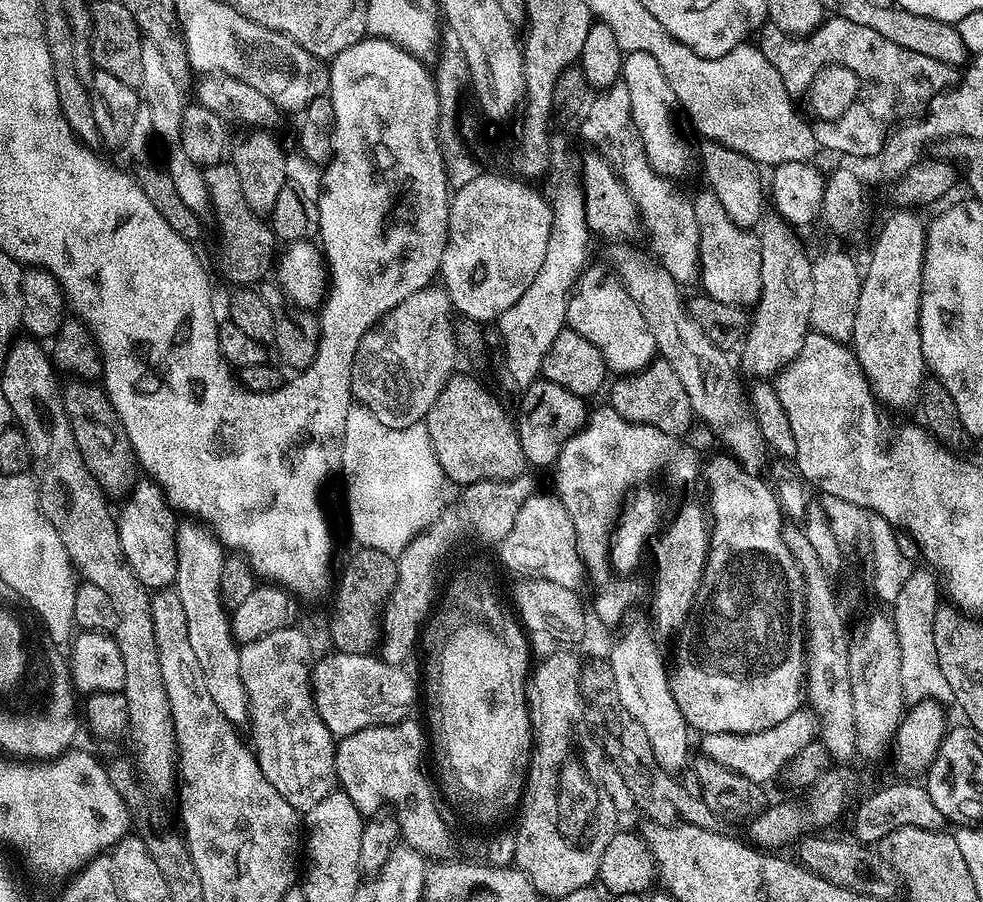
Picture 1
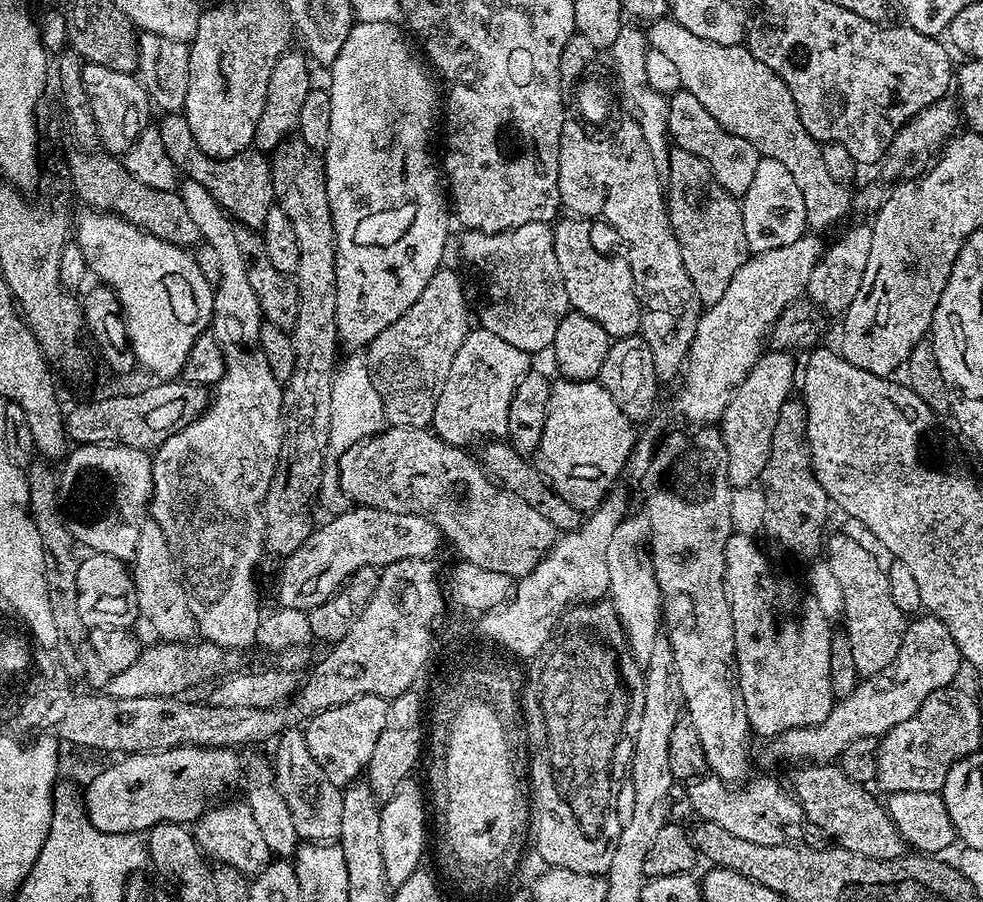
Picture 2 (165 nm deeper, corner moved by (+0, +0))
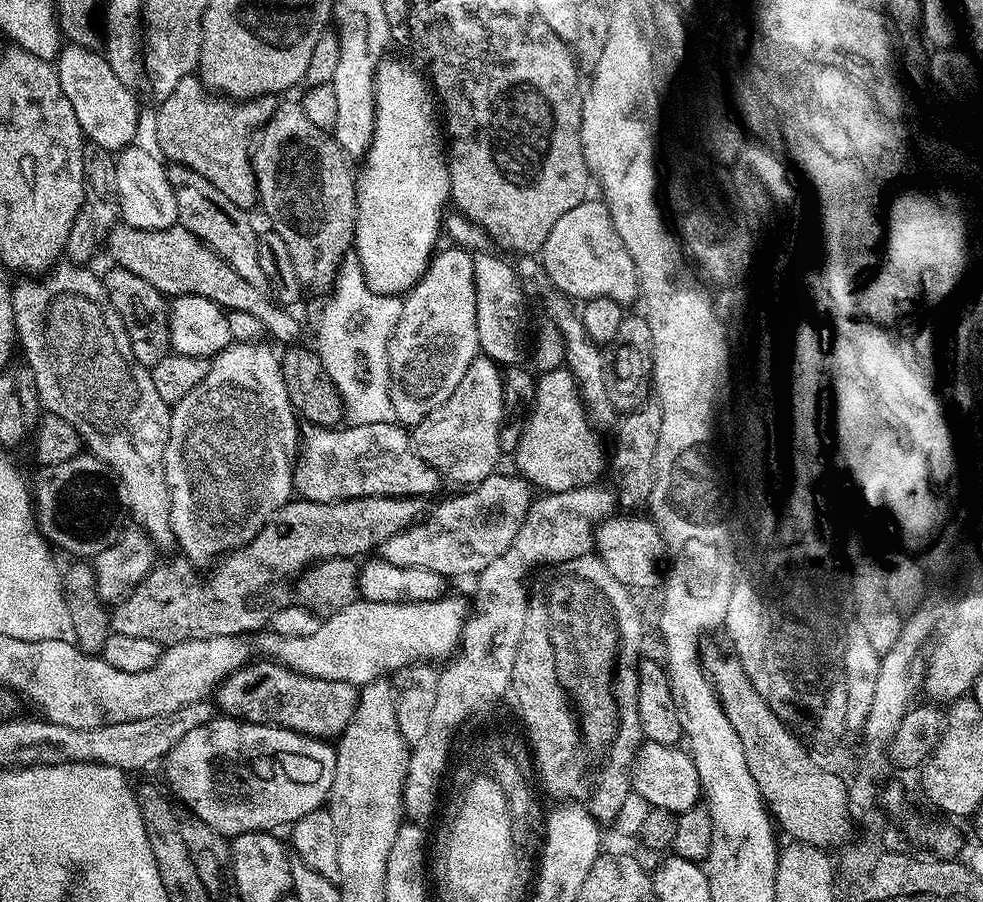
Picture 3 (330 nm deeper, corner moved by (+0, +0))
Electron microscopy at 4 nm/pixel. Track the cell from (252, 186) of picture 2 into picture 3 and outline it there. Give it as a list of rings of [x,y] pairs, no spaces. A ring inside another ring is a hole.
[[[199,75],[187,76],[182,78],[182,82],[178,82],[178,86],[174,86],[174,90],[170,90],[170,94],[165,100],[161,100],[155,105],[157,107],[157,146],[155,145],[155,147],[165,161],[186,166],[190,170],[194,170],[194,174],[202,174],[202,178],[206,182],[210,182],[214,186],[214,190],[226,194],[226,198],[230,198],[230,202],[234,202],[234,206],[245,210],[252,210],[252,207],[255,209],[258,204],[258,197],[256,194],[256,175],[252,170],[250,141],[253,139],[254,130],[261,128],[275,114],[277,103],[278,100],[275,95],[258,96],[255,100],[243,102],[230,100],[207,91],[204,85],[200,83]]]

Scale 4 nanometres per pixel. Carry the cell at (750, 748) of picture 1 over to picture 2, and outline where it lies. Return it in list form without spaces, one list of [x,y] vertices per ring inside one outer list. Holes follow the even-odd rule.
[[[921,615],[921,620],[916,620],[907,625],[904,637],[900,643],[900,649],[896,655],[893,674],[881,674],[867,677],[864,684],[857,683],[852,696],[844,700],[837,699],[832,705],[832,715],[823,724],[816,724],[812,728],[791,728],[780,735],[771,737],[772,756],[776,760],[789,760],[792,766],[809,764],[826,764],[835,761],[840,753],[846,750],[850,742],[858,738],[870,738],[876,740],[882,738],[894,726],[902,726],[910,718],[918,714],[921,706],[927,702],[933,694],[941,692],[943,688],[953,687],[957,683],[956,675],[962,669],[962,657],[950,630],[937,616]]]

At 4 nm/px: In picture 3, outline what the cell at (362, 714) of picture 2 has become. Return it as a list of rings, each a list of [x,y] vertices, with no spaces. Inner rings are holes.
[[[267,658],[253,659],[236,672],[231,672],[214,693],[215,707],[219,711],[221,708],[224,711],[221,713],[225,717],[242,720],[250,724],[275,724],[278,728],[289,728],[302,733],[303,736],[314,736],[326,741],[339,738],[344,733],[356,709],[357,699],[358,688],[355,684],[307,676]]]

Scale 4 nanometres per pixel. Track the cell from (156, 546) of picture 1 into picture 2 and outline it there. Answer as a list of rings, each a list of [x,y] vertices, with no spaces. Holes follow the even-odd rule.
[[[85,444],[67,453],[63,461],[64,476],[59,477],[57,498],[60,506],[68,510],[72,496],[76,505],[67,521],[75,543],[88,547],[89,553],[101,552],[114,558],[131,562],[136,558],[140,524],[146,518],[152,498],[152,456],[143,448],[131,448],[125,444]],[[76,451],[76,452],[75,452]],[[88,472],[100,497],[92,508],[88,520]],[[77,476],[76,489],[72,492],[72,479]]]

